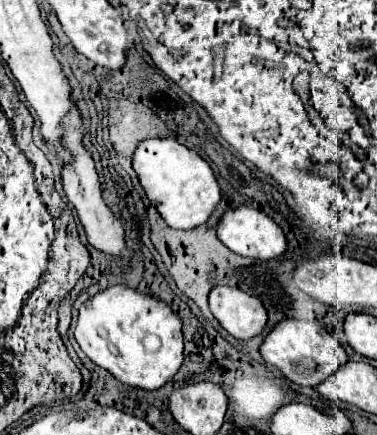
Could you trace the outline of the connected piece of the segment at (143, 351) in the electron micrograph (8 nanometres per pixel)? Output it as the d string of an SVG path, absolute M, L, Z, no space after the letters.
M113 285L89 297L79 309L75 339L95 365L107 369L121 383L131 387L159 389L183 363L179 317L159 297L141 293L129 285Z

